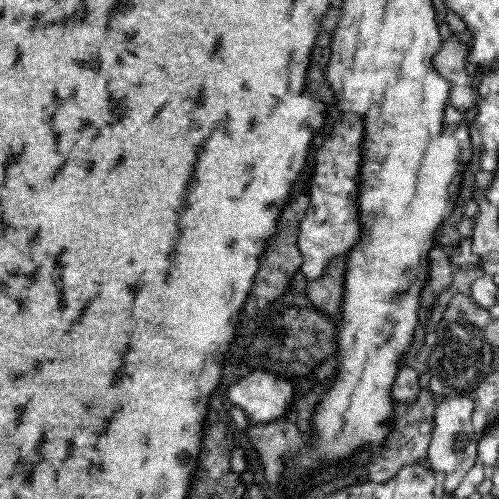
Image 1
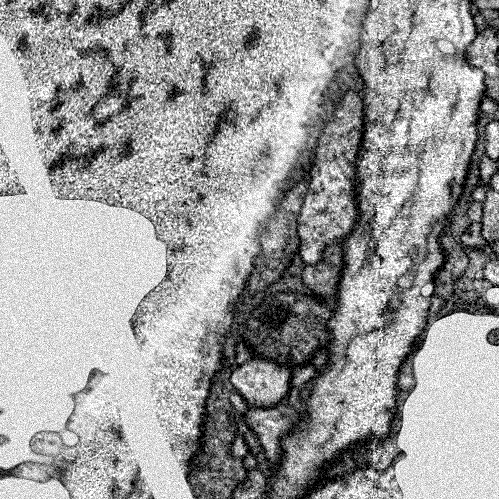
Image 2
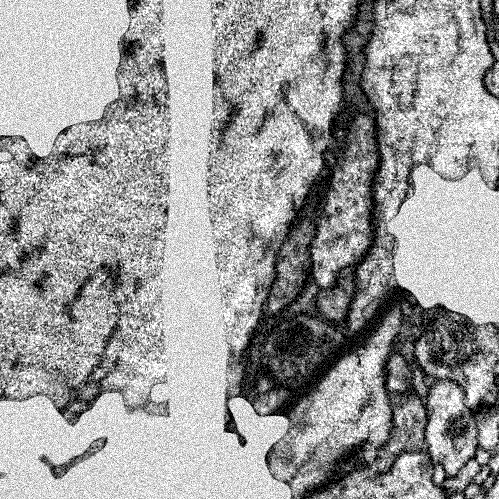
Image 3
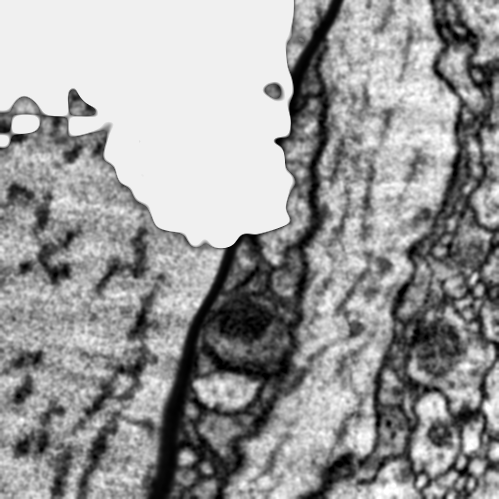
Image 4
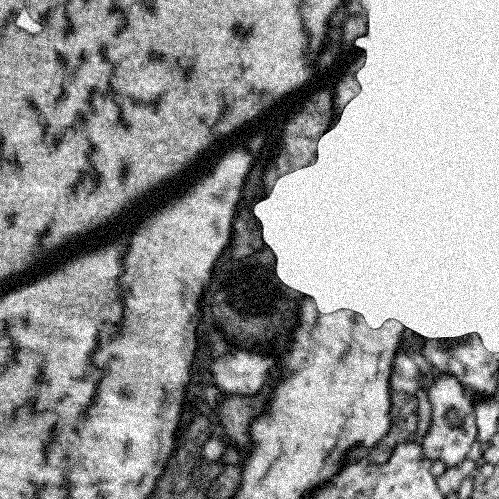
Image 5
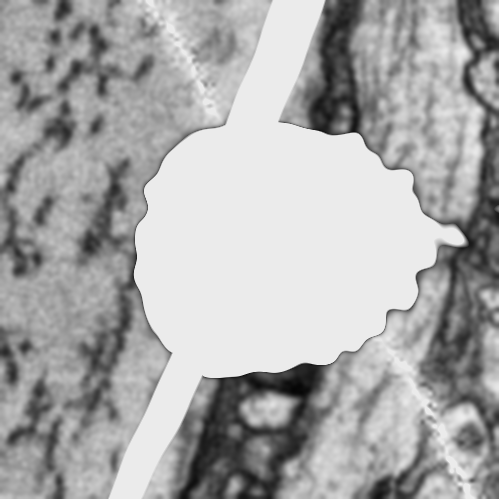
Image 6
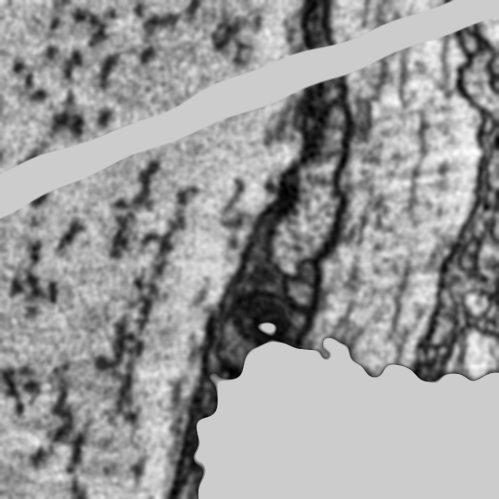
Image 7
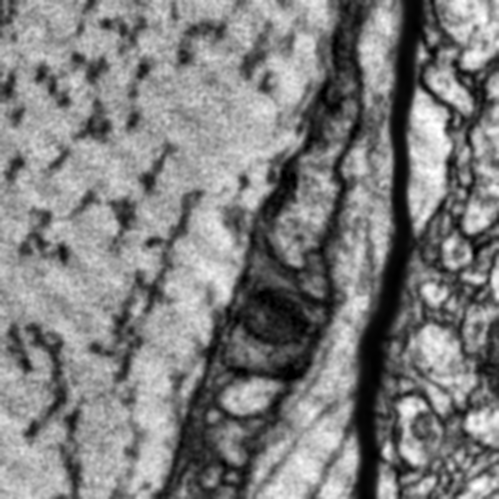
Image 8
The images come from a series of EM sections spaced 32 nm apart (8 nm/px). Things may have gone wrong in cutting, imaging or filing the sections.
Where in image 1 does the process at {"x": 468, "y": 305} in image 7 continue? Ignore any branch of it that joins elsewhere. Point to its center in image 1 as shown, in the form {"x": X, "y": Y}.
{"x": 484, "y": 291}

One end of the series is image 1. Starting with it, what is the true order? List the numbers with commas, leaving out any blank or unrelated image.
1, 2, 3, 4, 5, 6, 7, 8

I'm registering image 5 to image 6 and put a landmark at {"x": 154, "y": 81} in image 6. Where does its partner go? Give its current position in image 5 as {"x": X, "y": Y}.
{"x": 172, "y": 111}

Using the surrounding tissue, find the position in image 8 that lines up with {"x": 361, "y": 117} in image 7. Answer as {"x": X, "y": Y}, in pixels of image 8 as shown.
{"x": 376, "y": 110}

